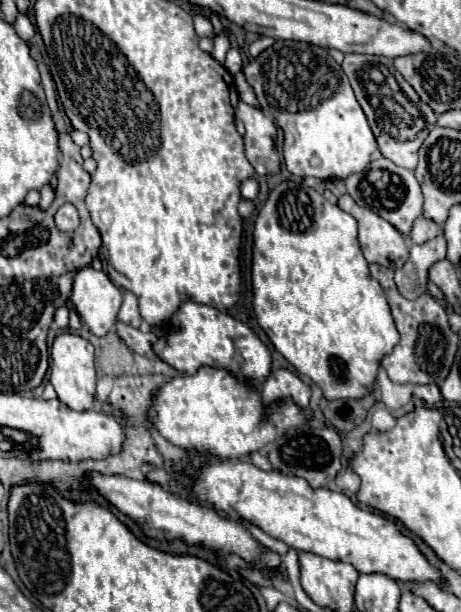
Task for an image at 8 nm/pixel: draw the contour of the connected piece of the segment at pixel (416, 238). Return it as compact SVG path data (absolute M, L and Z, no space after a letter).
M418 216L414 220L414 226L412 226L412 232L410 232L408 238L410 238L412 244L422 244L422 242L426 242L426 240L438 236L438 234L442 234L440 224L436 224L434 220L428 220L424 216Z

